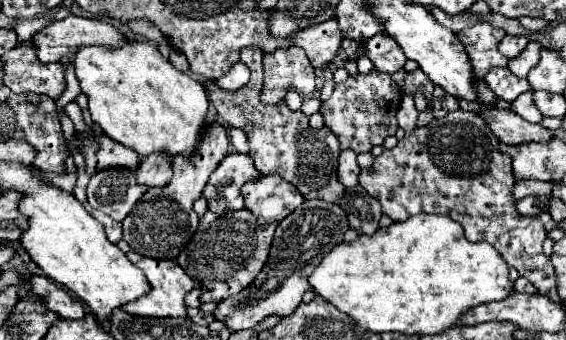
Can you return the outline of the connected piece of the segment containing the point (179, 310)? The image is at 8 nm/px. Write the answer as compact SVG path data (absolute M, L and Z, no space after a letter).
M129 252L127 254L129 260L139 266L149 284L151 284L151 292L147 296L141 296L141 300L135 300L131 304L127 304L127 308L123 308L125 312L131 312L135 316L143 316L143 318L179 318L179 316L187 316L187 304L185 304L185 296L195 290L195 288L201 288L199 282L195 282L191 276L185 274L185 270L177 264L177 262L171 262L171 260L151 260L147 256L141 256L137 252Z

